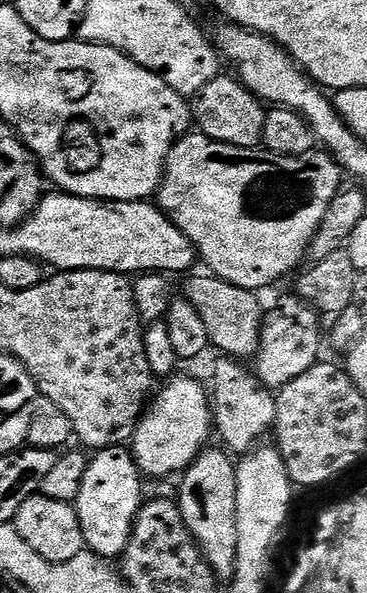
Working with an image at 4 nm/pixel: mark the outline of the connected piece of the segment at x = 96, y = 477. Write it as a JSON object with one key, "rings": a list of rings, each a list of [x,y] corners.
{"rings":[[[125,445],[98,449],[89,457],[87,472],[79,486],[75,508],[88,552],[106,559],[120,558],[133,534],[137,513],[143,504],[143,474]]]}

